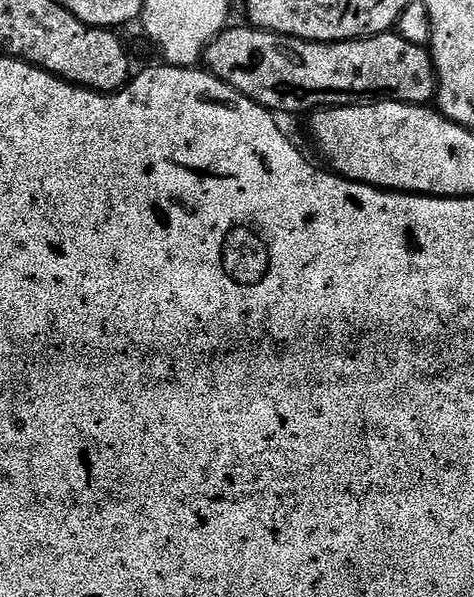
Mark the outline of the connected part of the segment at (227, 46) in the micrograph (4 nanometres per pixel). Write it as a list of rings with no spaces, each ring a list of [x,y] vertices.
[[[233,25],[225,28],[212,43],[204,50],[202,59],[203,65],[209,74],[213,74],[218,80],[222,80],[227,86],[254,100],[266,109],[284,114],[300,114],[303,110],[315,112],[321,108],[331,108],[333,106],[355,106],[367,103],[369,100],[383,100],[385,102],[405,102],[411,106],[428,106],[436,97],[436,70],[432,66],[431,53],[425,47],[418,44],[410,44],[410,40],[402,40],[402,36],[395,32],[386,34],[374,34],[370,38],[357,38],[350,42],[308,42],[305,38],[291,38],[285,34],[275,34],[272,30],[258,30],[251,25]]]

